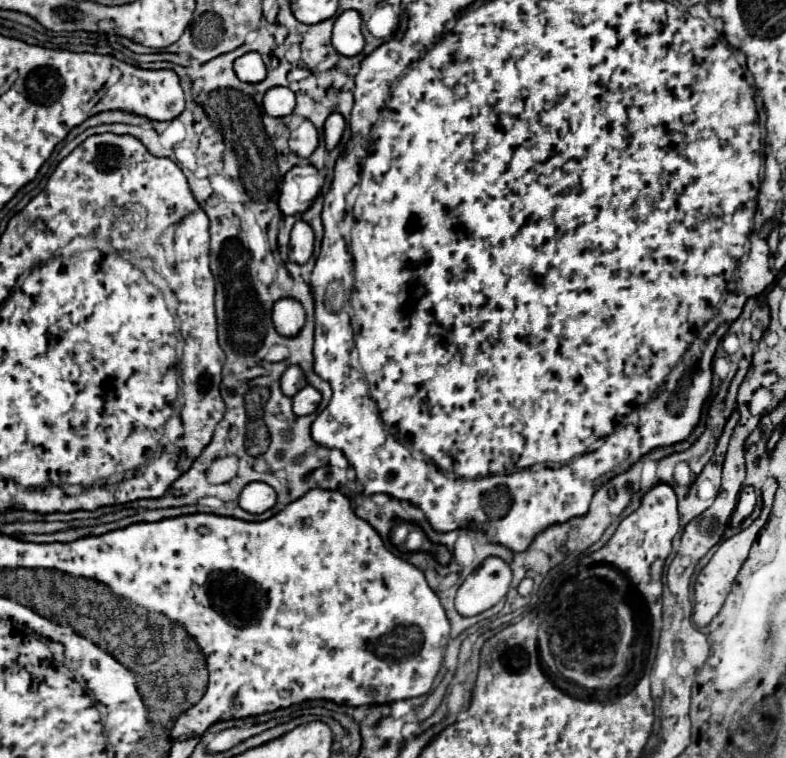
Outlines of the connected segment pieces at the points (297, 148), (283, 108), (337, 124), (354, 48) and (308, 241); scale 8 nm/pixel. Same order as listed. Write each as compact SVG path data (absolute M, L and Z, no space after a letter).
M303 121L297 129L291 131L289 149L293 153L297 153L299 157L307 159L317 149L317 141L319 141L319 135L317 135L317 129L313 127L313 123L311 121Z
M271 87L263 97L263 109L271 117L291 115L295 109L295 95L289 87Z
M341 113L329 115L329 119L325 121L325 145L327 145L327 149L333 149L339 143L343 129L345 129L343 115Z
M347 9L335 19L333 27L333 47L345 55L353 57L363 51L363 33L361 33L361 13L355 9Z
M299 219L291 231L289 259L295 263L307 263L313 255L313 229L309 223Z

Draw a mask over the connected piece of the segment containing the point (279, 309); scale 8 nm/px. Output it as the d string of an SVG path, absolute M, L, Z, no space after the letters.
M279 299L273 307L273 323L281 335L297 335L305 323L305 311L301 303L295 299Z

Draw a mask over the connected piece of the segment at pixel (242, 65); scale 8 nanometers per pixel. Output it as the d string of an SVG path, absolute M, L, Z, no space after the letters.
M245 53L235 61L235 73L245 83L259 83L265 79L265 63L257 53Z

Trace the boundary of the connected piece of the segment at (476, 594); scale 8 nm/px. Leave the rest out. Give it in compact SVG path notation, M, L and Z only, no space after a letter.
M487 557L479 569L475 569L459 587L455 597L455 607L461 615L477 615L495 603L499 603L509 585L513 571L509 563L499 557Z

